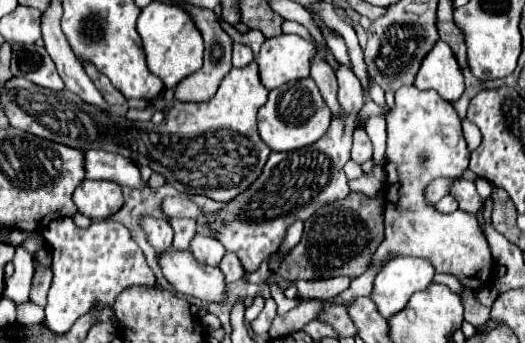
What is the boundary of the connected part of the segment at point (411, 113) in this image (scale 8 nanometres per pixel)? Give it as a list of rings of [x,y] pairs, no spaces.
[[[403,85],[401,89],[395,91],[395,107],[391,109],[387,117],[387,159],[389,167],[393,165],[397,177],[399,177],[399,197],[397,199],[387,199],[385,205],[385,241],[379,245],[373,263],[385,261],[389,253],[397,255],[411,255],[411,257],[421,257],[433,263],[437,273],[451,273],[455,275],[465,287],[479,289],[487,285],[493,277],[493,257],[489,253],[487,239],[483,237],[483,231],[477,225],[477,217],[469,215],[461,209],[441,215],[433,209],[431,203],[425,201],[423,189],[431,179],[437,177],[455,177],[463,175],[463,171],[469,167],[469,149],[467,141],[461,131],[461,119],[451,103],[441,99],[433,89],[421,91],[415,85]]]

